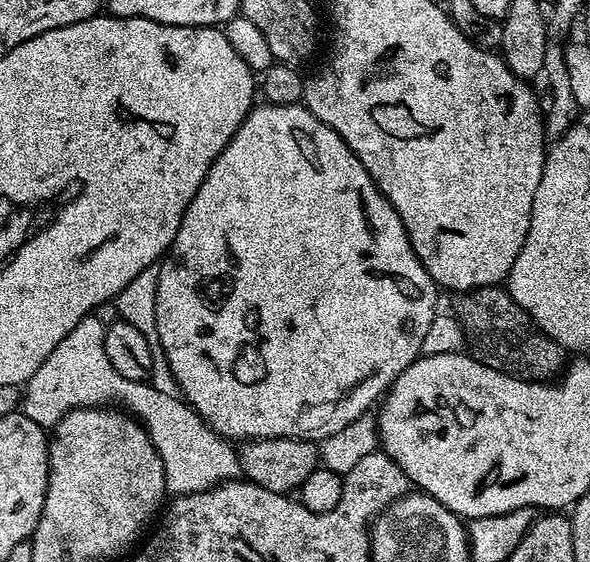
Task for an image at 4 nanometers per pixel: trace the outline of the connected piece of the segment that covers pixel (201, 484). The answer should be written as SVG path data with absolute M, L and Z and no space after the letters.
M158 266L145 268L139 273L114 300L117 308L117 316L120 320L130 323L138 328L147 339L152 351L152 375L149 381L128 381L111 367L111 359L107 359L107 351L103 351L103 339L107 326L99 321L94 315L83 318L59 347L47 355L43 367L35 371L35 375L27 382L23 389L23 412L35 423L42 427L52 427L59 419L63 419L72 409L95 409L98 406L105 407L112 403L122 410L128 411L141 422L142 427L149 433L151 443L155 451L163 459L163 471L165 472L165 487L170 494L198 493L214 489L216 485L222 485L225 481L231 481L242 476L241 464L237 458L237 449L226 438L205 424L202 417L189 406L188 401L180 397L180 389L171 369L167 367L166 356L163 355L159 343L158 328L155 325L155 293L158 290Z

